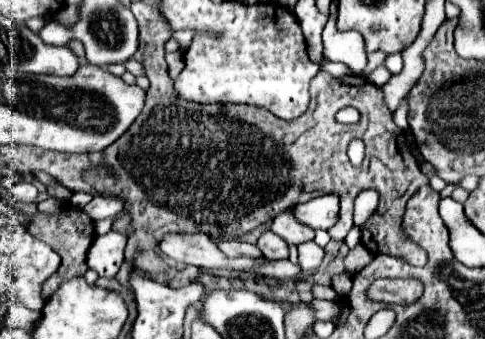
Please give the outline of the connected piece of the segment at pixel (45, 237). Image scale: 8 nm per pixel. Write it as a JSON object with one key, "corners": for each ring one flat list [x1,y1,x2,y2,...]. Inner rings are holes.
{"corners":[[62,206,62,210,58,214,46,214,40,216,32,216,28,226,26,226,28,232,32,232,38,240,46,242,54,252,58,252,62,256,62,262,60,262,60,268,46,280,46,284,42,286,42,294,44,298,48,298,50,294,54,294,58,290,58,284,74,278,74,276,80,276,88,270,86,266,86,252,94,240,94,220,86,216,86,212,82,212,80,208,74,208,74,206]]}

